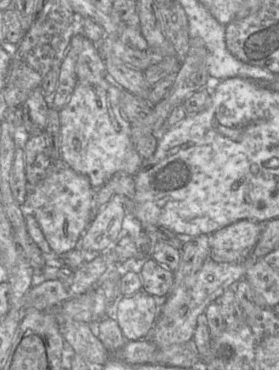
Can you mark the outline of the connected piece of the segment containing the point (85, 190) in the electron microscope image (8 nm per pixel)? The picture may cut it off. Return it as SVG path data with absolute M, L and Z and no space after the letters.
M53 160L48 174L27 192L23 207L34 216L50 248L58 256L77 247L93 218L95 192L88 177L72 170L63 160Z

